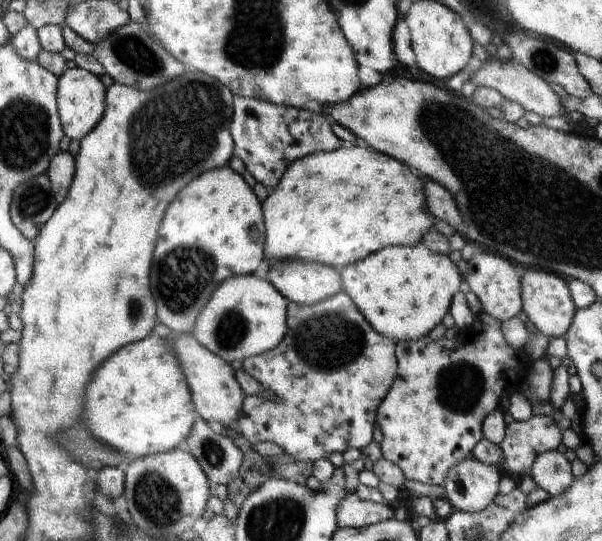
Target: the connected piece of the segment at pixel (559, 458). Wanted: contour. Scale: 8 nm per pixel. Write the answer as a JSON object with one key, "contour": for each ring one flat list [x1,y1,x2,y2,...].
{"contour":[[557,450,539,455,529,474,551,497,563,494,574,481,571,462]]}

